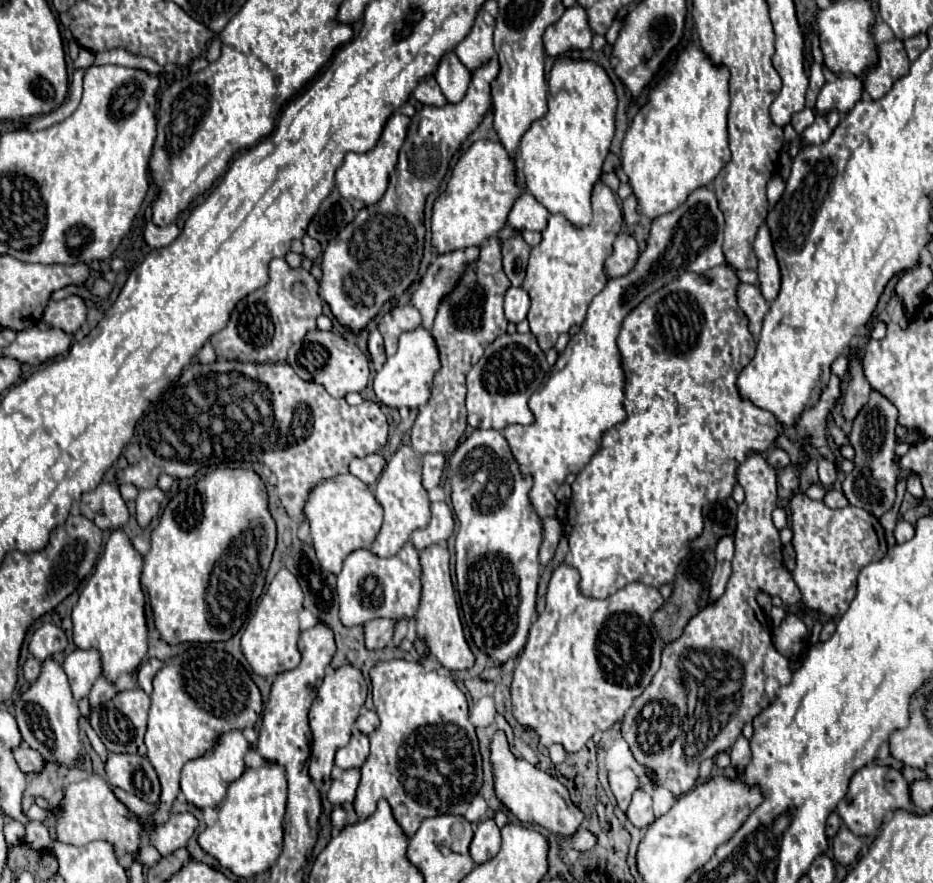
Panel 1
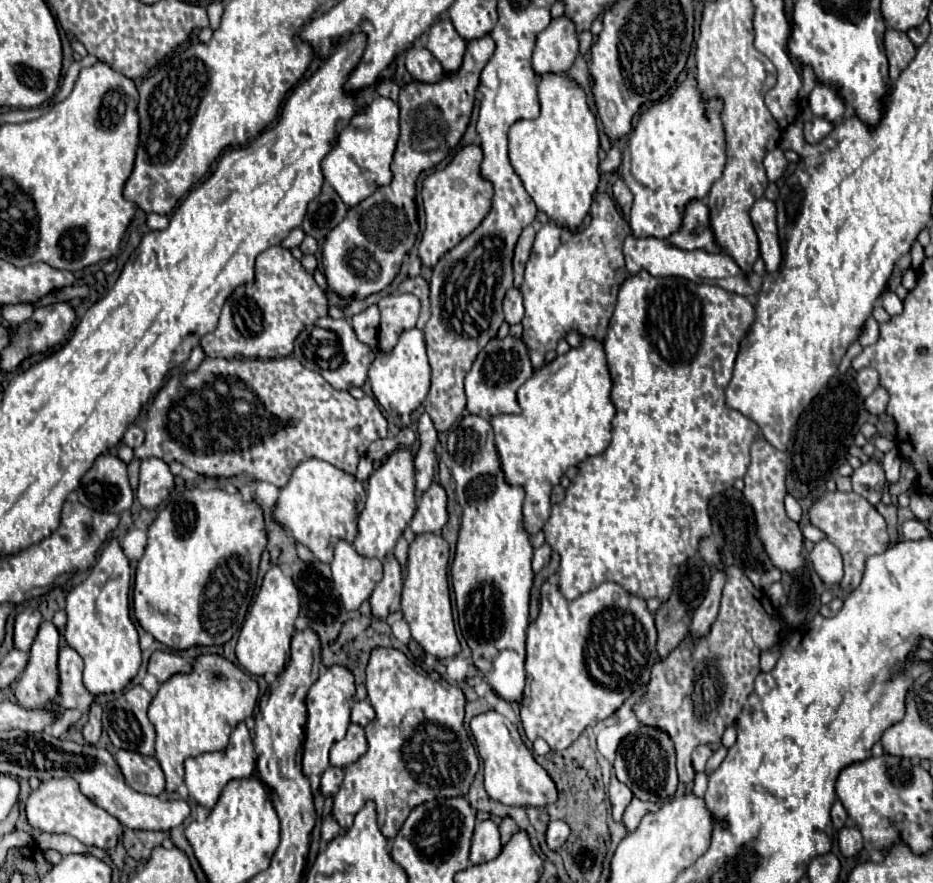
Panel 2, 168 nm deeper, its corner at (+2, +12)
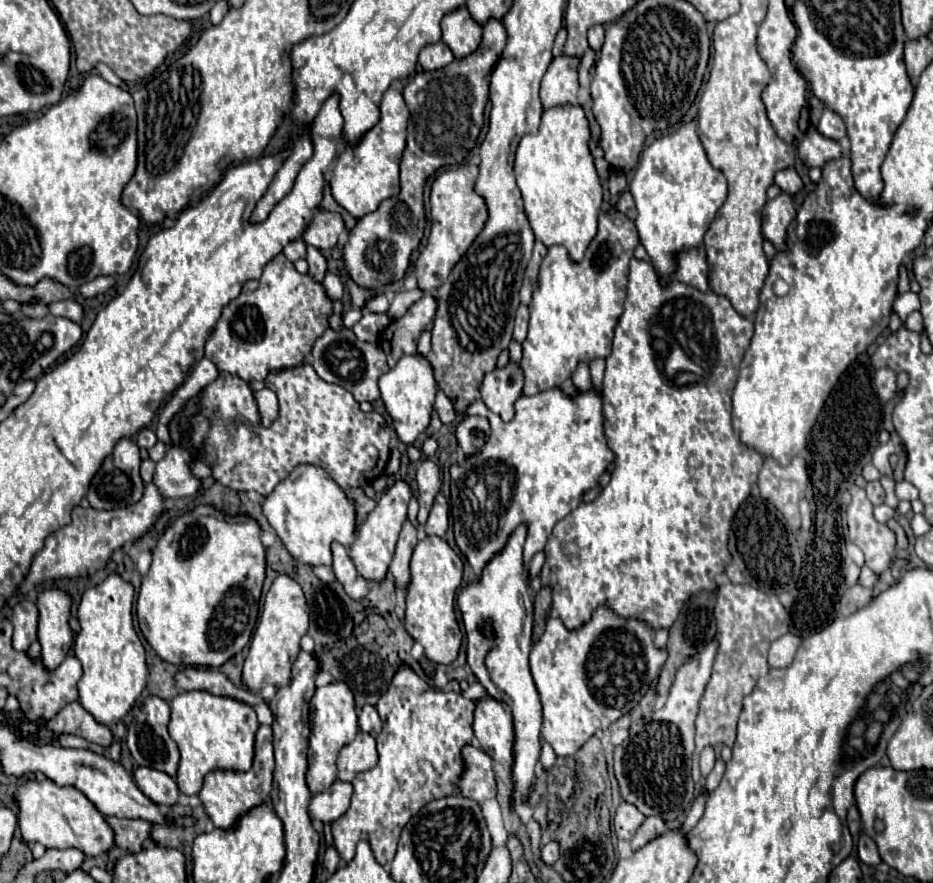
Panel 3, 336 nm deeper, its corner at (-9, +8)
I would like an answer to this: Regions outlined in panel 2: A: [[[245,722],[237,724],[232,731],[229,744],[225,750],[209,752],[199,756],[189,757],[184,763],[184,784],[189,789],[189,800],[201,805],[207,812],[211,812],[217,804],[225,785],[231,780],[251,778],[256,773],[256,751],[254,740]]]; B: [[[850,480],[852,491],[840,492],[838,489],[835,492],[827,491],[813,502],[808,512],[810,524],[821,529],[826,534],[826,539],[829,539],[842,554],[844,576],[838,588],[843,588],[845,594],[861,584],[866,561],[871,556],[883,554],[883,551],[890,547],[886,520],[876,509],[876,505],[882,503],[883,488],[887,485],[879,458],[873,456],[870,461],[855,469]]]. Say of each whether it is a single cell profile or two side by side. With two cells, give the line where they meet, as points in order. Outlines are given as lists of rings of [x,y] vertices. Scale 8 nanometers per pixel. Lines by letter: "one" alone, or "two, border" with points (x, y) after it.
A: one
B: two, border (851, 491), (862, 495), (875, 506)

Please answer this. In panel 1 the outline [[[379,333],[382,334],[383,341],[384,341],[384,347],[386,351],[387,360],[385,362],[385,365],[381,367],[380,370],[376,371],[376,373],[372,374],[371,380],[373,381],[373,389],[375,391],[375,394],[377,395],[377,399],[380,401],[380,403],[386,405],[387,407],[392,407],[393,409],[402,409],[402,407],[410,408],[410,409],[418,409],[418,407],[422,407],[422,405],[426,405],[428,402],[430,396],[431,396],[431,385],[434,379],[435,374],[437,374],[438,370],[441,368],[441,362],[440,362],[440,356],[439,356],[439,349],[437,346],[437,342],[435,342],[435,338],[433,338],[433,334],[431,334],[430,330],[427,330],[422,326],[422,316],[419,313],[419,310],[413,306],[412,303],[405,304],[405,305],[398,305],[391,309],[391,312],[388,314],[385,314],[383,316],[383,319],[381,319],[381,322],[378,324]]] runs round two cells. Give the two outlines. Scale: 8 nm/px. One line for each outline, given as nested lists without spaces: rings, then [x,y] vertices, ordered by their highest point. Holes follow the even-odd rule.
[[[412,303],[398,305],[385,314],[378,324],[379,333],[382,334],[386,355],[397,353],[398,339],[401,334],[416,330],[422,325],[422,316]]]
[[[422,325],[416,330],[411,330],[401,334],[398,339],[397,353],[387,357],[385,365],[380,370],[372,374],[373,389],[380,403],[393,409],[402,409],[402,407],[410,409],[418,409],[422,405],[426,405],[431,396],[431,385],[435,374],[441,368],[439,349],[433,334]]]

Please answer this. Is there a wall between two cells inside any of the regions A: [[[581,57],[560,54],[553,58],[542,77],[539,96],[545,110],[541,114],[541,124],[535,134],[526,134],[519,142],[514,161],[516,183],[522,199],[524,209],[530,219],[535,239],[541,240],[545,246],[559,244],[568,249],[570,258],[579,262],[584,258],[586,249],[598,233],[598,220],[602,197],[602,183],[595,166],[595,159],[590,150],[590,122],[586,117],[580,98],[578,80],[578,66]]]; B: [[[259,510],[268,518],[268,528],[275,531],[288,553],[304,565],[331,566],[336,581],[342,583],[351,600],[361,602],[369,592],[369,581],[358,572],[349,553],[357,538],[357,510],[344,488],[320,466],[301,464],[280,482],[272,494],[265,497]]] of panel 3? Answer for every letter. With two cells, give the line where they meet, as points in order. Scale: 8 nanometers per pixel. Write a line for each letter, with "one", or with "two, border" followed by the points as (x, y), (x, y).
A: two, border (580, 102), (559, 103), (545, 109)
B: two, border (348, 547), (337, 541), (330, 546), (332, 552), (331, 565)

